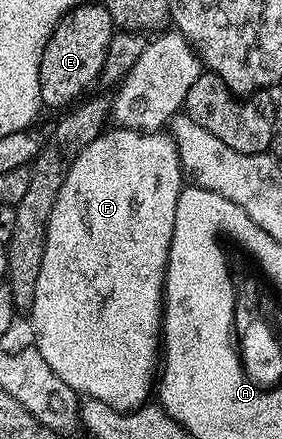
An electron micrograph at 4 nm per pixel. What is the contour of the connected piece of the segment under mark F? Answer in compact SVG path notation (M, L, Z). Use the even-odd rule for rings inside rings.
M111 128L103 131L98 138L72 163L68 175L64 179L64 187L60 187L60 195L56 195L56 203L52 207L52 215L48 219L48 231L44 243L44 263L40 263L40 279L36 279L36 295L29 309L29 316L34 316L34 341L42 364L52 367L64 383L75 393L86 399L103 401L113 409L137 411L147 404L146 396L151 396L156 385L156 370L160 365L160 334L162 331L162 299L166 284L166 264L170 258L174 224L176 223L176 203L184 188L182 164L178 154L178 144L169 132L157 131L141 133L135 129Z

